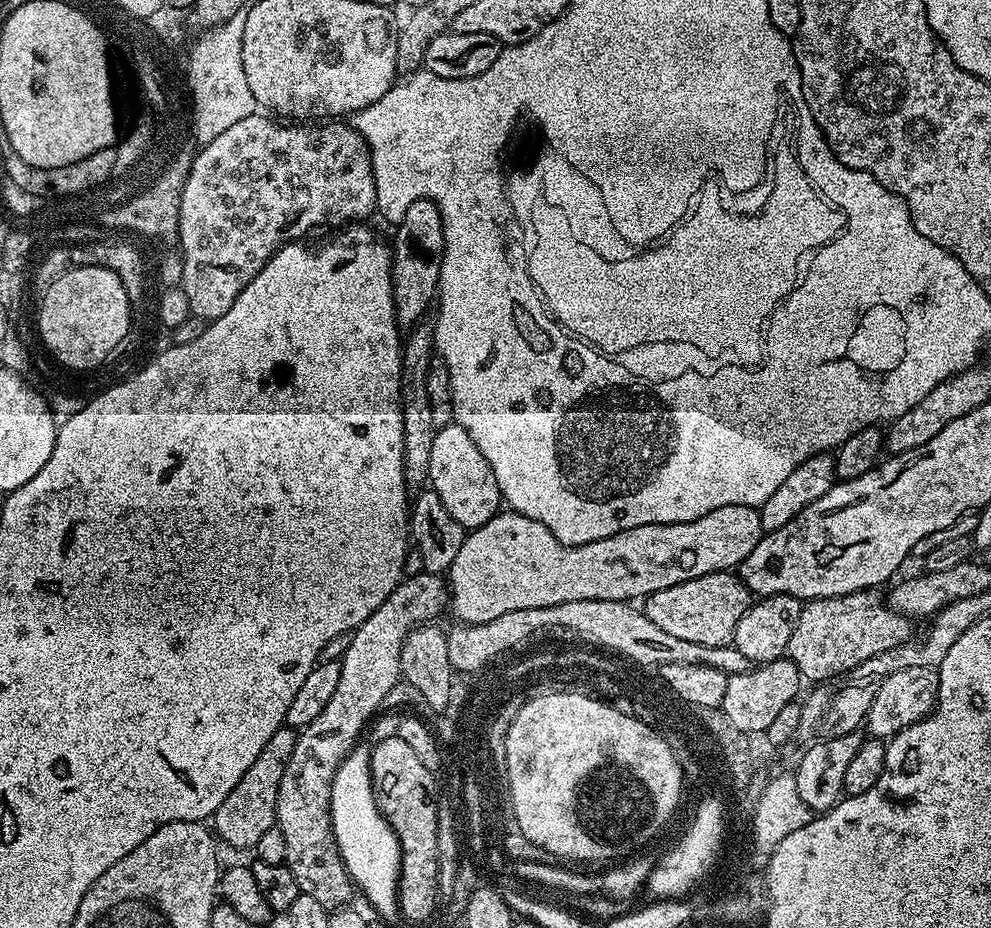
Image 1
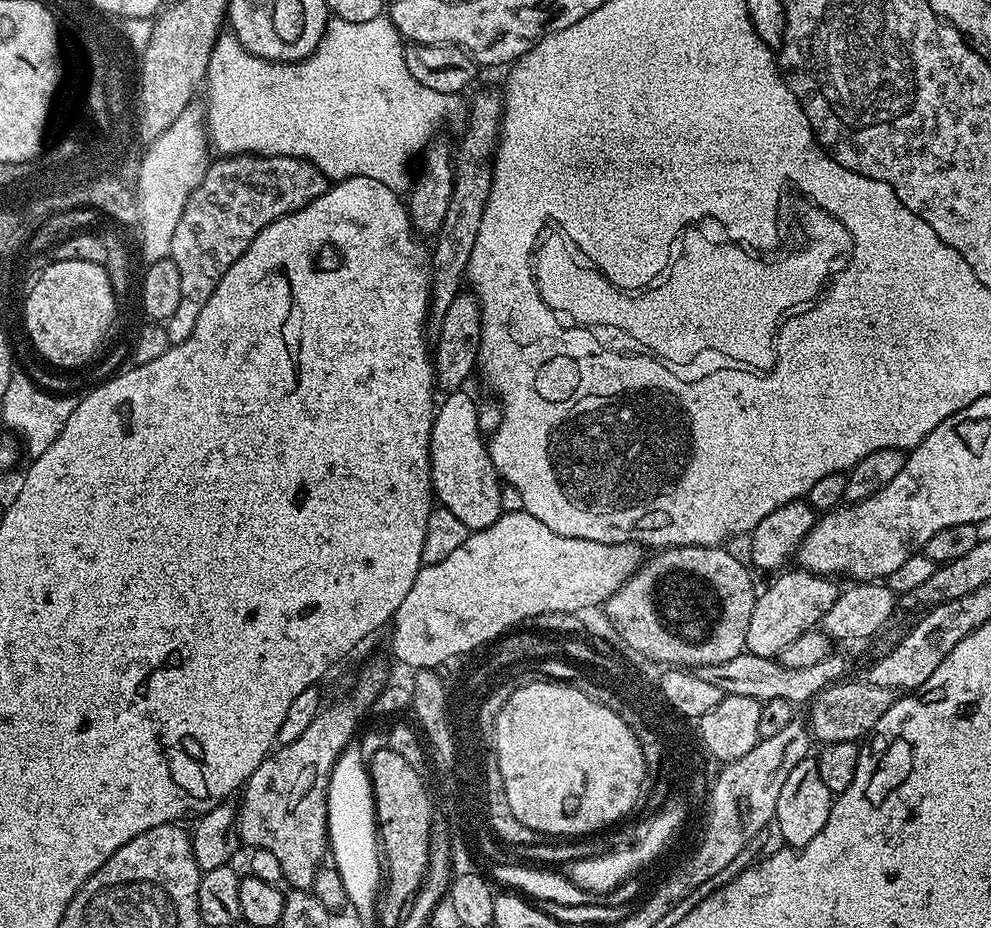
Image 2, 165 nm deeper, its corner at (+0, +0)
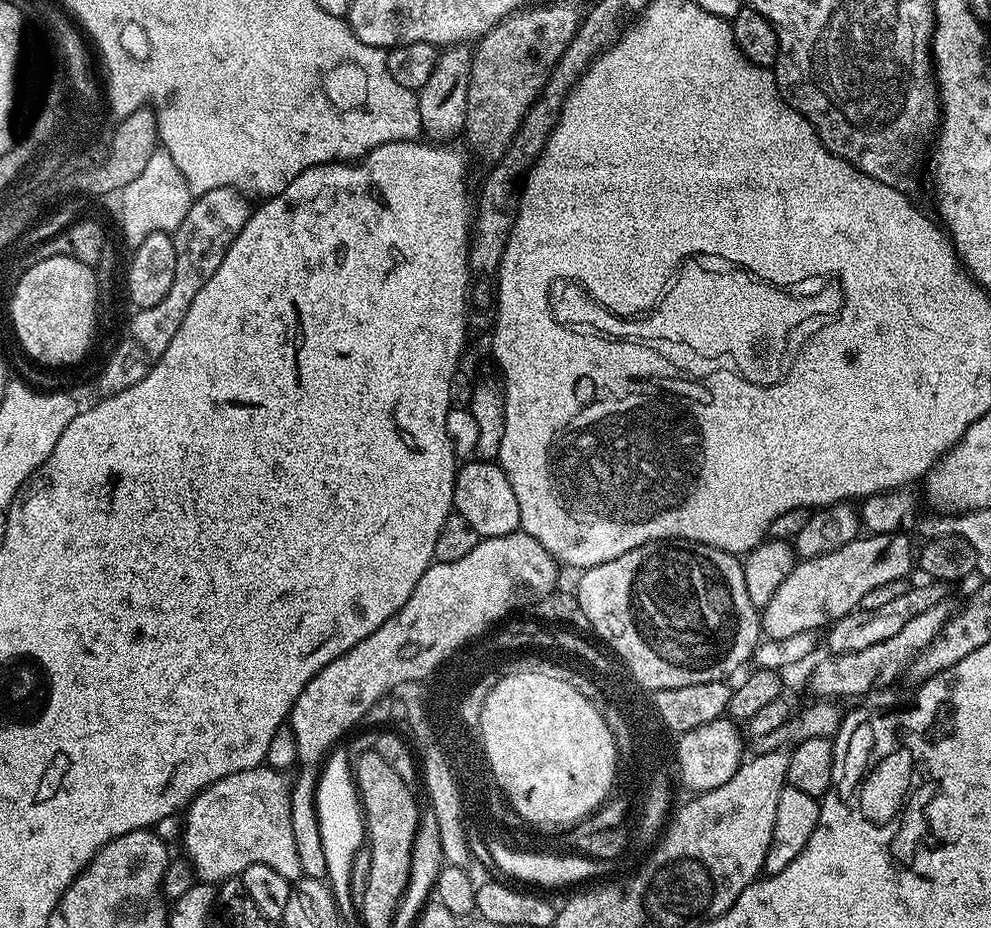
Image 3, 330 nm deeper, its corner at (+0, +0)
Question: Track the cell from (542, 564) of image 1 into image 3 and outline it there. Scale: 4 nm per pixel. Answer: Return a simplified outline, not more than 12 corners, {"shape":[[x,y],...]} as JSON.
{"shape":[[523,530],[434,562],[298,694],[294,850],[324,880],[322,757],[373,701],[508,608],[557,591]]}

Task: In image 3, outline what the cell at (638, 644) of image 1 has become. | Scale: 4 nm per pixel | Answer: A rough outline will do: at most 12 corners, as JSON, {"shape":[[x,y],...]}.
{"shape":[[945,598],[902,634],[866,650],[825,655],[813,697],[890,687],[948,625]]}

